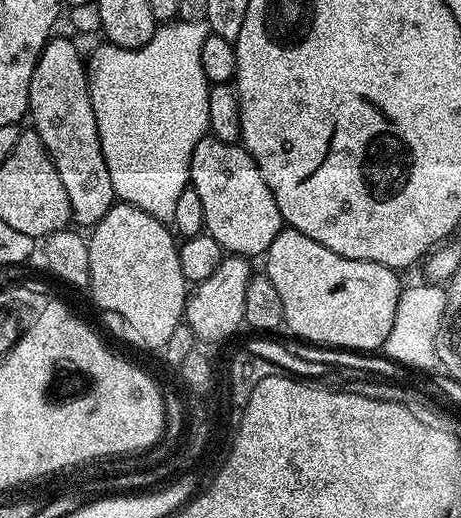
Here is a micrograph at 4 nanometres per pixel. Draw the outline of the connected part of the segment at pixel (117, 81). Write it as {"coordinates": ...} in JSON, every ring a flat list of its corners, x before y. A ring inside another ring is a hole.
{"coordinates":[[175,19,170,23,160,24,155,30,153,39,149,39,149,43,145,43,139,49,122,49,110,43,102,43,103,45,97,46,92,51,92,61,89,61,88,93,91,96,93,115,96,116,96,125,99,128,100,145,101,151,104,153,105,166,108,167,109,178,112,179,114,196,122,204,137,207,141,211,153,215,153,219,164,223,171,222,173,210,177,207,177,198,181,196,181,191,189,188,193,147,197,147,200,139,208,136,209,133,207,127,209,123,209,95,207,94,209,82,201,67,201,47,209,35,209,30,206,21,203,19,198,19,198,21,181,20]]}

